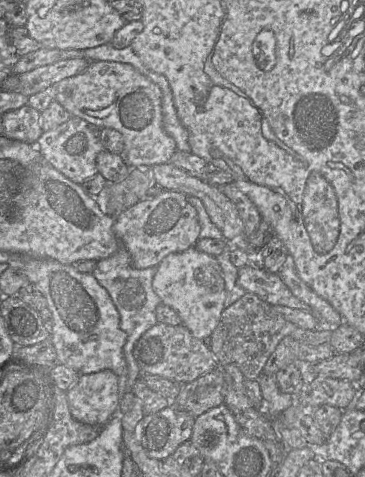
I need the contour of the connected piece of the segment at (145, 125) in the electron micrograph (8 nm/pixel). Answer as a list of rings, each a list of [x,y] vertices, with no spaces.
[[[93,61],[82,72],[65,78],[54,85],[55,100],[72,116],[99,127],[112,128],[124,137],[123,157],[131,168],[148,170],[154,165],[168,163],[177,150],[175,140],[163,128],[162,91],[160,87],[127,63]]]

